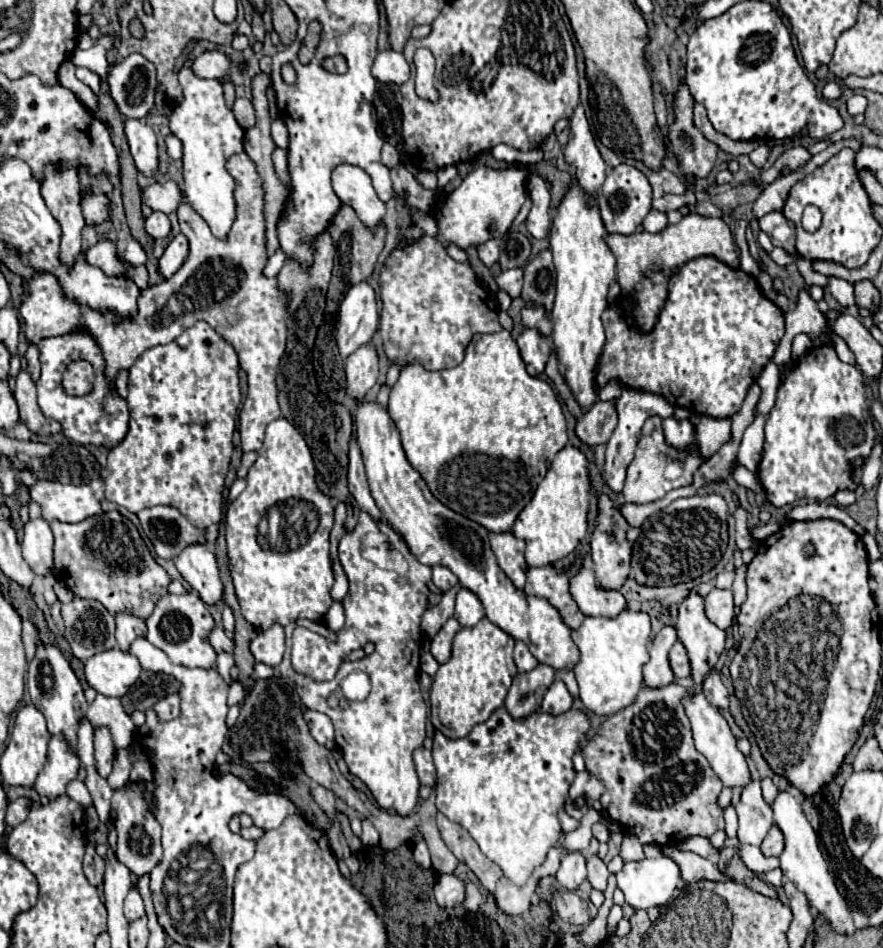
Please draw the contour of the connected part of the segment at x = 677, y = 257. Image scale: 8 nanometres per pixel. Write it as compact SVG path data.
M695 211L687 213L677 225L667 225L659 233L637 231L631 235L607 235L605 241L617 259L617 281L621 285L621 293L635 299L633 313L637 325L643 331L649 331L655 325L657 315L667 299L669 273L673 273L683 263L701 255L713 255L729 267L739 269L739 255L735 251L729 225L719 217L703 217Z

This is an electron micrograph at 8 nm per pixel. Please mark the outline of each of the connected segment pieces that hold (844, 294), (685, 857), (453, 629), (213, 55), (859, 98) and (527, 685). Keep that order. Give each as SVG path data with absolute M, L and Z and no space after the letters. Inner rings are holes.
M829 277L829 291L831 295L837 299L837 303L841 307L853 307L855 305L855 297L853 297L853 285L843 281L843 279L835 279L835 277Z
M663 847L663 853L667 857L671 857L679 869L681 869L681 877L687 883L693 881L701 881L701 879L711 879L711 881L723 881L729 879L727 875L723 875L723 871L719 871L719 867L707 859L703 859L697 853L689 853L689 851L679 851L679 849L671 849L671 847Z
M449 619L441 631L431 639L431 655L437 659L439 665L447 663L451 659L451 643L453 643L453 637L455 633L461 629L461 625L457 623L457 619Z
M217 49L203 51L191 63L191 71L195 71L195 75L199 75L201 79L223 79L229 67L231 67L229 57Z
M853 95L849 101L847 101L847 109L851 115L859 115L859 113L865 113L865 107L867 107L867 99L863 95Z
M539 663L533 671L515 675L509 695L505 699L507 711L517 719L523 719L529 713L537 711L547 687L553 681L555 681L555 669L543 663Z

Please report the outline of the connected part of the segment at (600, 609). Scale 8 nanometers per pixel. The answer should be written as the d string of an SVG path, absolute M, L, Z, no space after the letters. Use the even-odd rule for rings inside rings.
M581 567L571 577L569 591L571 591L571 597L579 605L583 615L615 617L627 607L627 601L619 591L603 589L597 585L595 571L591 567Z

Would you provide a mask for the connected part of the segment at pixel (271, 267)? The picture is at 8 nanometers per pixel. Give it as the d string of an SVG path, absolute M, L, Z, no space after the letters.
M279 247L277 251L275 251L275 255L269 259L269 263L267 263L267 267L265 267L265 275L267 277L271 277L271 275L277 275L279 271L281 271L281 265L283 265L283 261L285 261L285 253L283 253L283 249Z

